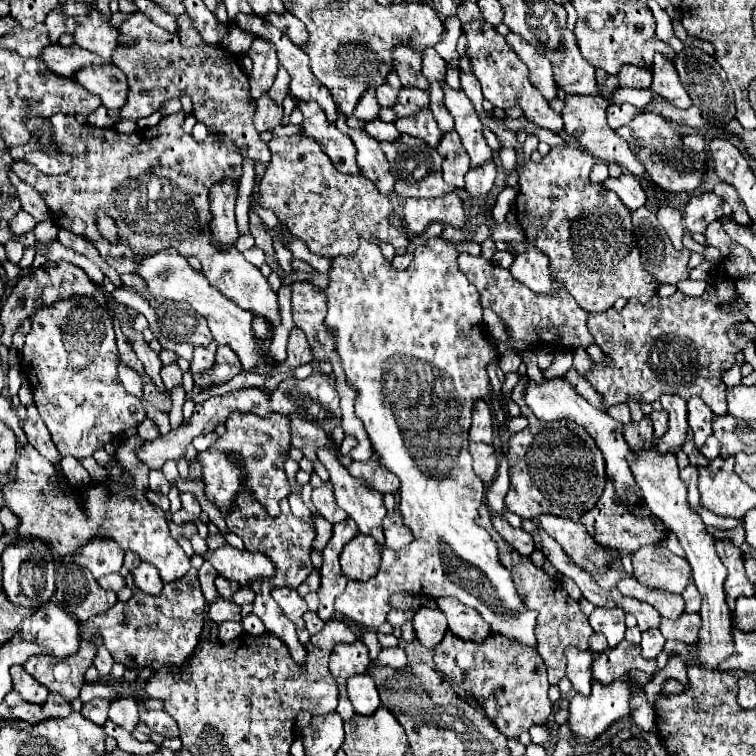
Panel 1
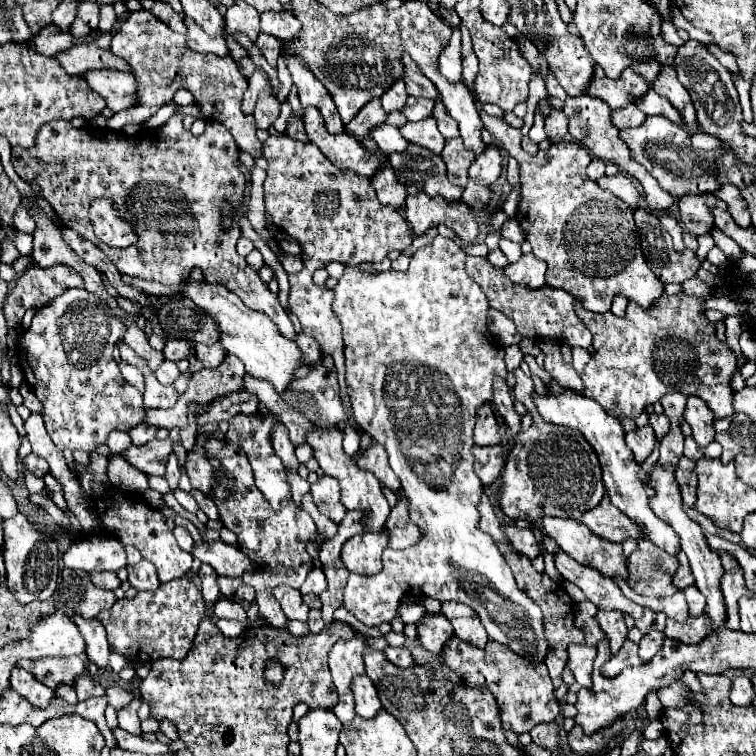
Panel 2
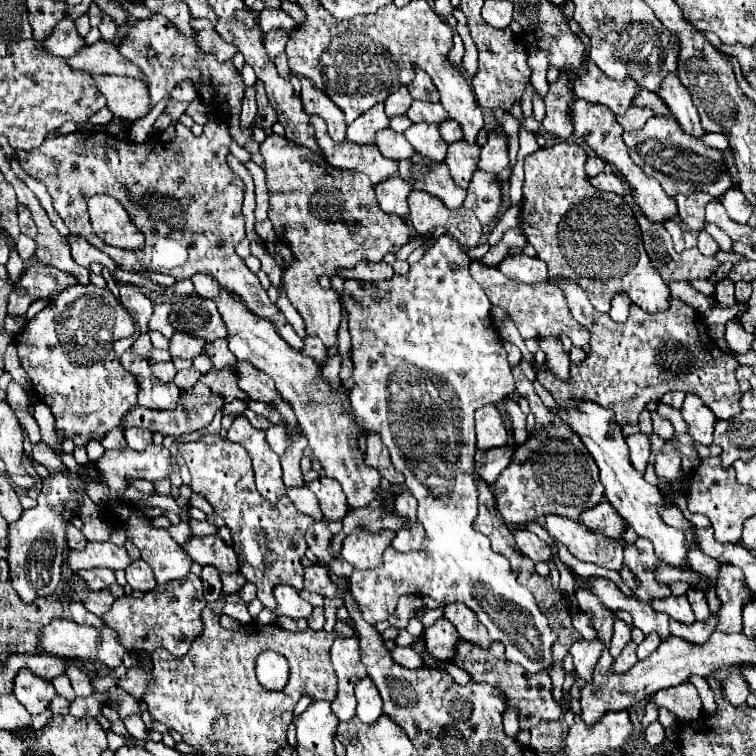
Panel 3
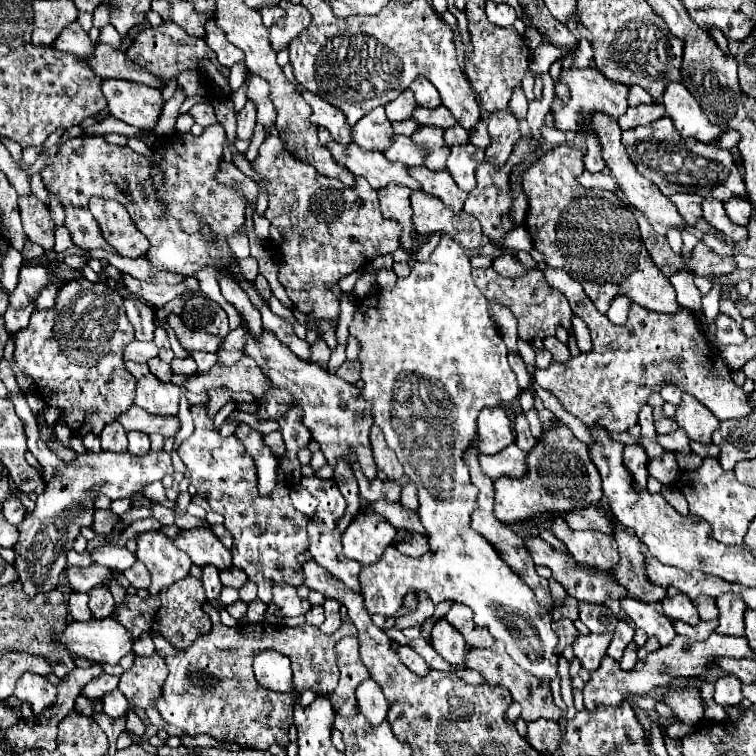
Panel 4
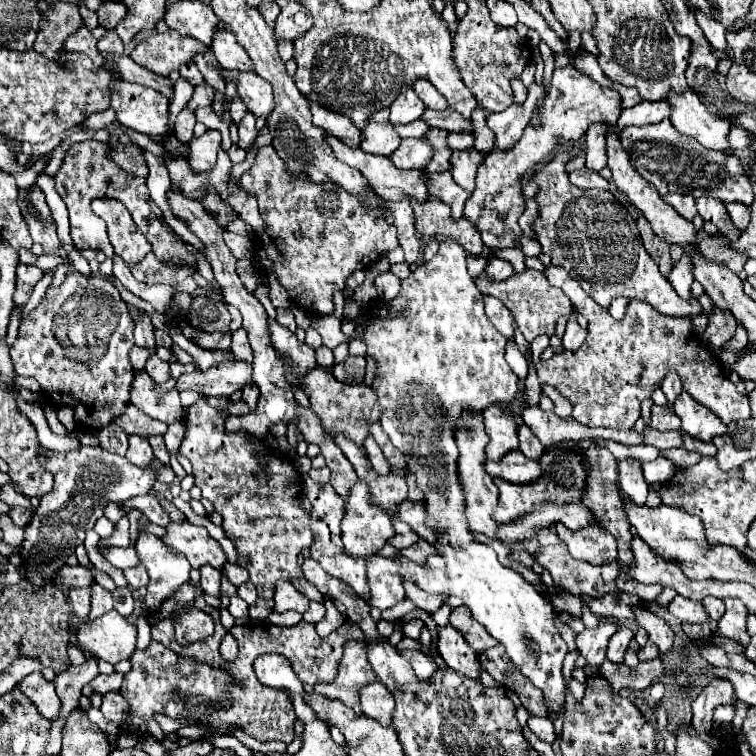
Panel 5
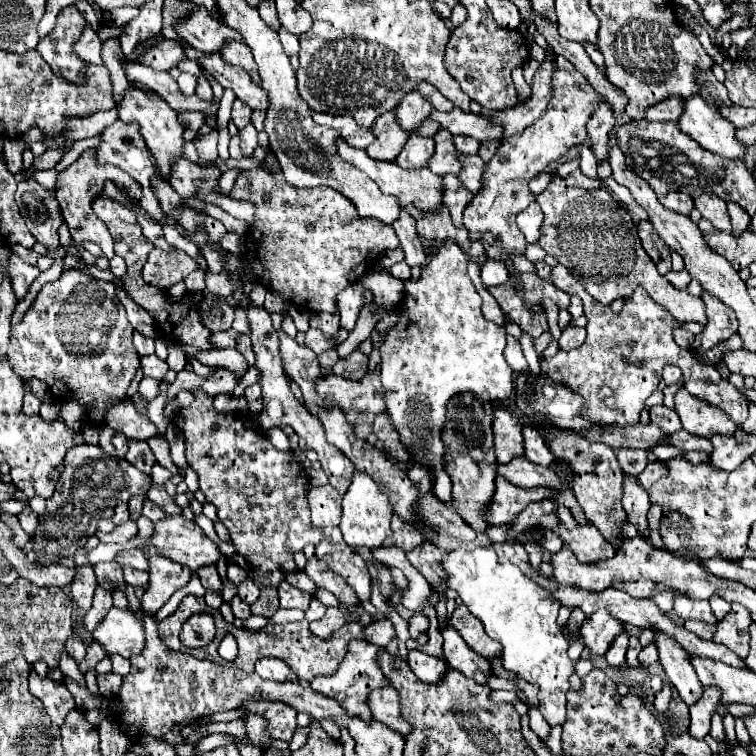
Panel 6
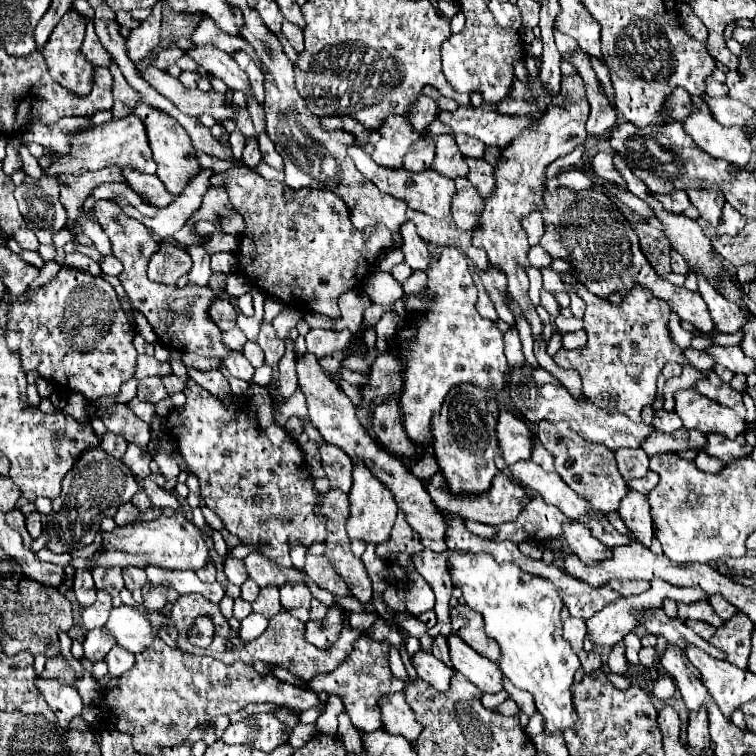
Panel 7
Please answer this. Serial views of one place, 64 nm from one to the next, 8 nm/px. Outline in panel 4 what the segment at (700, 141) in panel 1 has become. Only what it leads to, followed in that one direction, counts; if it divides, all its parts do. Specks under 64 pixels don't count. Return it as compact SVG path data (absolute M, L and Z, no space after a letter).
M728 130L728 132L724 132L724 134L716 140L716 146L728 148L728 150L730 150L730 148L736 148L736 144L740 142L740 140L738 140L738 136L740 136L740 134L738 134L736 130Z

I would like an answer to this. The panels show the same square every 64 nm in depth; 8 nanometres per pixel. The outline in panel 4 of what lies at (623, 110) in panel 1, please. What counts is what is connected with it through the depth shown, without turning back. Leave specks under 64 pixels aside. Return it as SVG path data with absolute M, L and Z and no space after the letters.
M650 102L650 104L638 104L634 108L628 108L624 116L618 118L618 126L622 130L630 130L634 126L656 122L660 116L664 116L664 104L662 102Z

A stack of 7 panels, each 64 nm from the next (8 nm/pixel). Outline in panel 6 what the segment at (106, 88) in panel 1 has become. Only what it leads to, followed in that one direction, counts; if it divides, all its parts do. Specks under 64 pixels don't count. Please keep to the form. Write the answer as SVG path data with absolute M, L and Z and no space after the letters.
M132 88L126 98L122 100L120 108L118 108L118 116L120 120L130 120L130 122L138 122L140 124L140 130L142 130L142 136L156 160L156 168L158 168L158 174L164 182L170 182L172 178L172 162L178 160L178 158L184 158L184 152L182 152L182 146L184 146L184 128L182 128L182 122L178 122L178 112L174 112L166 102L158 100L158 96L154 94L144 94L142 90L138 88Z

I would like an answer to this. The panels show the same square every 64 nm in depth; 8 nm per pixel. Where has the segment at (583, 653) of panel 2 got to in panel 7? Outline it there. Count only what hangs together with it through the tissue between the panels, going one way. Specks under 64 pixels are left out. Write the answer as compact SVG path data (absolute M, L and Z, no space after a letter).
M652 580L650 582L650 590L638 594L638 596L630 596L630 598L618 598L616 602L608 604L604 610L600 610L598 614L594 614L590 620L586 620L586 626L588 626L588 632L592 636L592 642L596 648L600 646L614 646L616 642L622 640L622 636L626 636L628 632L634 632L640 624L642 624L642 618L646 616L646 612L654 612L654 610L660 610L664 600L674 600L674 602L680 602L680 604L692 604L692 602L704 602L708 600L710 596L702 590L702 588L696 588L696 586L674 586L674 584L668 584L664 580Z

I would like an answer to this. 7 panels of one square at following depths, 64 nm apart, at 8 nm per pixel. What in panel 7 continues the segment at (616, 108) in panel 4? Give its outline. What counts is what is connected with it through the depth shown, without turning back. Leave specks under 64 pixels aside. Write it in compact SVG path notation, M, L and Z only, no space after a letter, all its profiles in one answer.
M564 76L562 78L562 90L560 96L564 100L564 104L554 104L548 108L548 114L538 120L538 128L534 132L526 132L526 136L522 136L522 140L514 140L514 144L510 144L510 148L506 148L506 152L502 152L500 162L496 166L496 192L490 200L486 200L486 208L480 216L480 230L474 232L472 236L472 244L476 248L484 248L488 254L488 260L494 268L498 268L500 272L506 274L508 278L508 292L512 296L512 300L518 302L518 306L522 308L526 320L532 326L532 336L534 336L534 356L538 360L538 364L548 370L562 386L566 386L566 390L580 402L586 400L586 396L582 394L582 382L578 372L574 370L564 370L560 368L552 356L548 356L546 352L546 340L542 334L542 320L534 308L534 304L528 298L528 274L526 268L530 266L528 262L528 238L526 232L522 228L522 218L526 218L530 212L542 212L544 210L544 176L546 176L546 166L550 162L554 162L556 158L572 152L578 144L584 142L586 138L586 116L588 116L588 100L586 100L586 92L584 92L584 84L582 78L576 76Z

